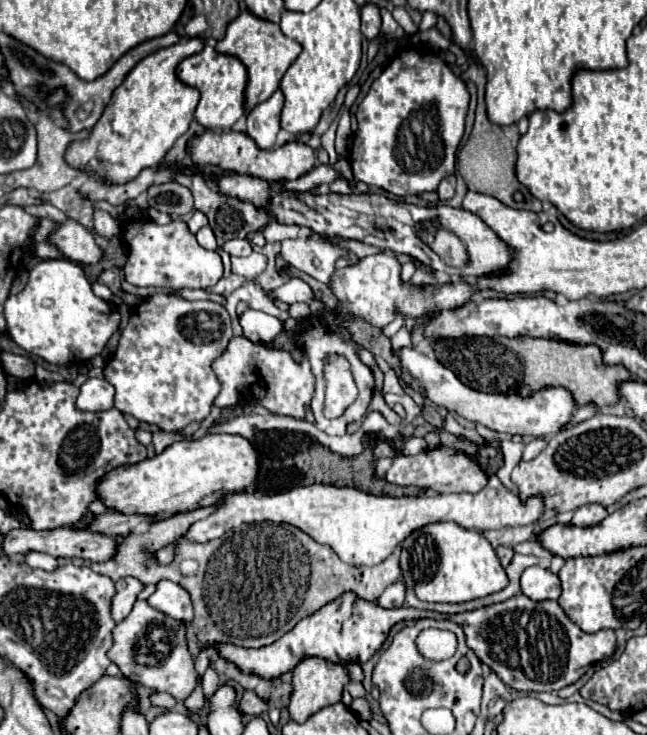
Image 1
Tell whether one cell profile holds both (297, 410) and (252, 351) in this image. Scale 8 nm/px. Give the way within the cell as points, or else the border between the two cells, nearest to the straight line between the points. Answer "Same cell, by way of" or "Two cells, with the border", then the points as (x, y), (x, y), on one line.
Same cell, by way of (276, 384)

